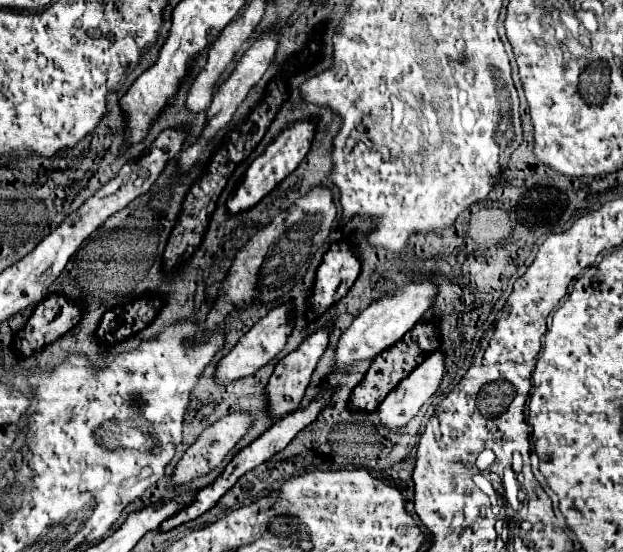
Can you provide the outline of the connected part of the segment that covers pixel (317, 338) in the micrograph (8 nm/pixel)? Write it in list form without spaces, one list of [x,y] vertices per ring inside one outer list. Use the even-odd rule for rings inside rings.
[[[332,323],[320,327],[318,331],[314,331],[310,337],[306,337],[302,341],[302,345],[298,349],[294,349],[292,353],[288,353],[284,359],[278,361],[270,381],[268,381],[268,387],[266,387],[266,393],[268,393],[268,401],[270,401],[270,413],[274,417],[282,417],[290,411],[296,411],[300,407],[300,401],[302,401],[302,395],[310,383],[310,377],[312,377],[312,371],[318,363],[318,359],[324,355],[326,347],[328,347],[328,337],[330,337],[330,331],[332,331]]]

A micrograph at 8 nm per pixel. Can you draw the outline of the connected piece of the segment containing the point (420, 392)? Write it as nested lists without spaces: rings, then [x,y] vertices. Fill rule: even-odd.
[[[444,351],[428,353],[424,361],[414,367],[396,389],[390,391],[390,395],[378,407],[384,425],[396,429],[404,427],[412,417],[416,417],[422,403],[426,403],[436,393],[442,381],[444,359]]]

